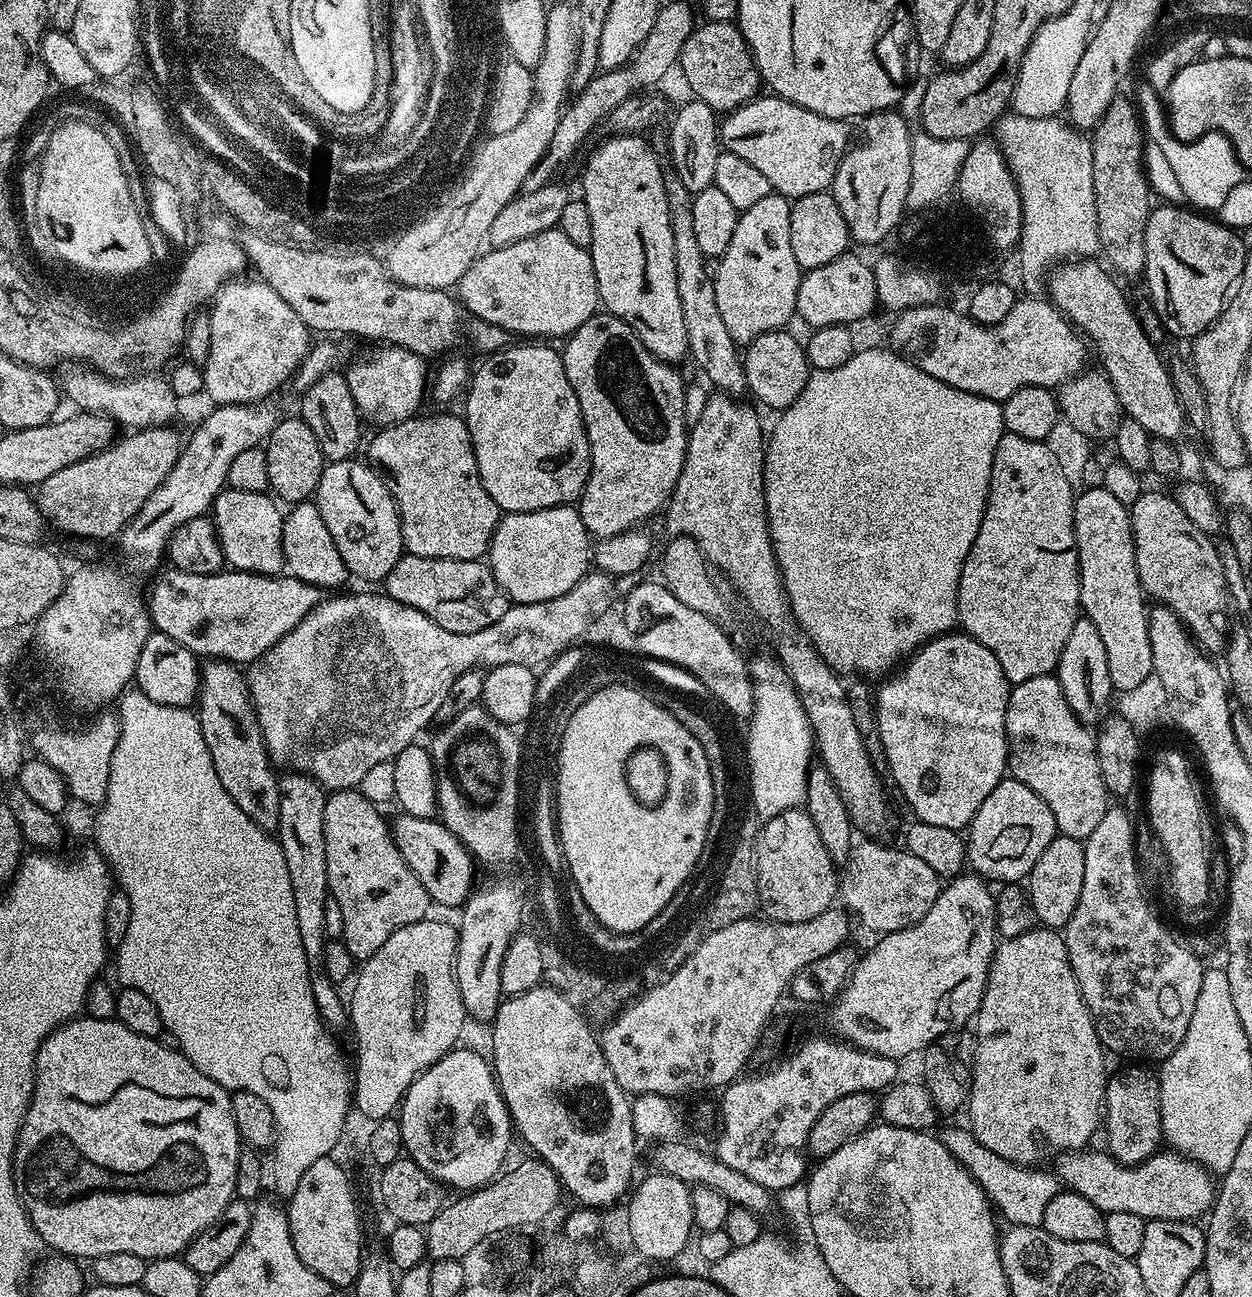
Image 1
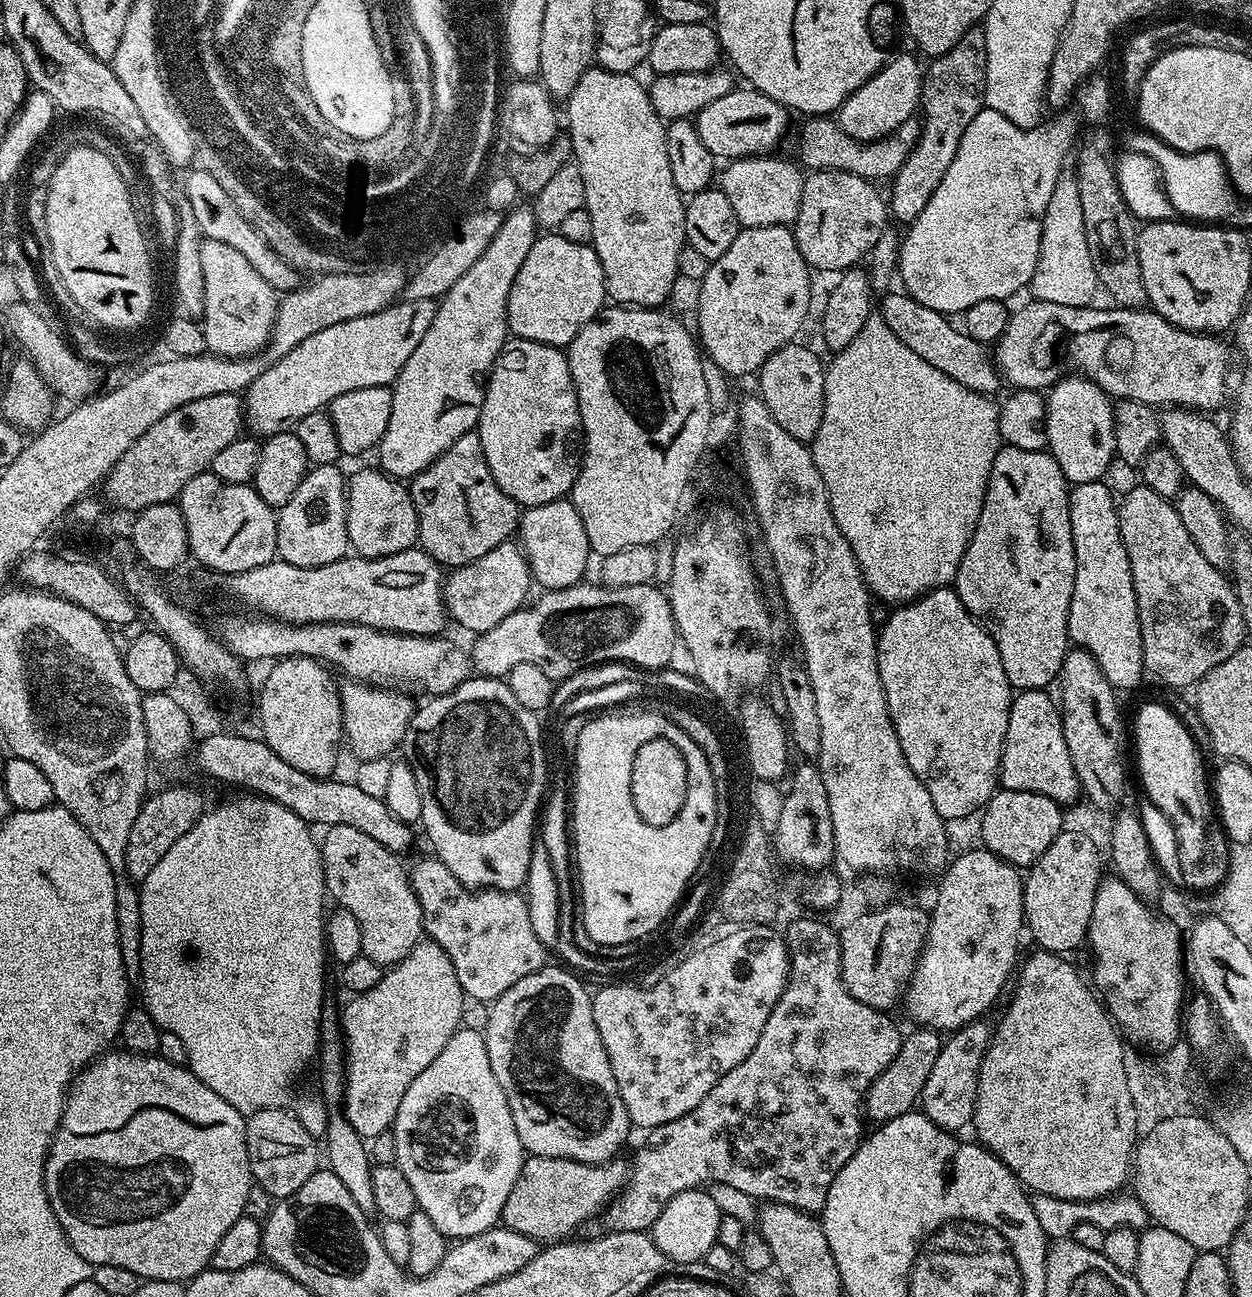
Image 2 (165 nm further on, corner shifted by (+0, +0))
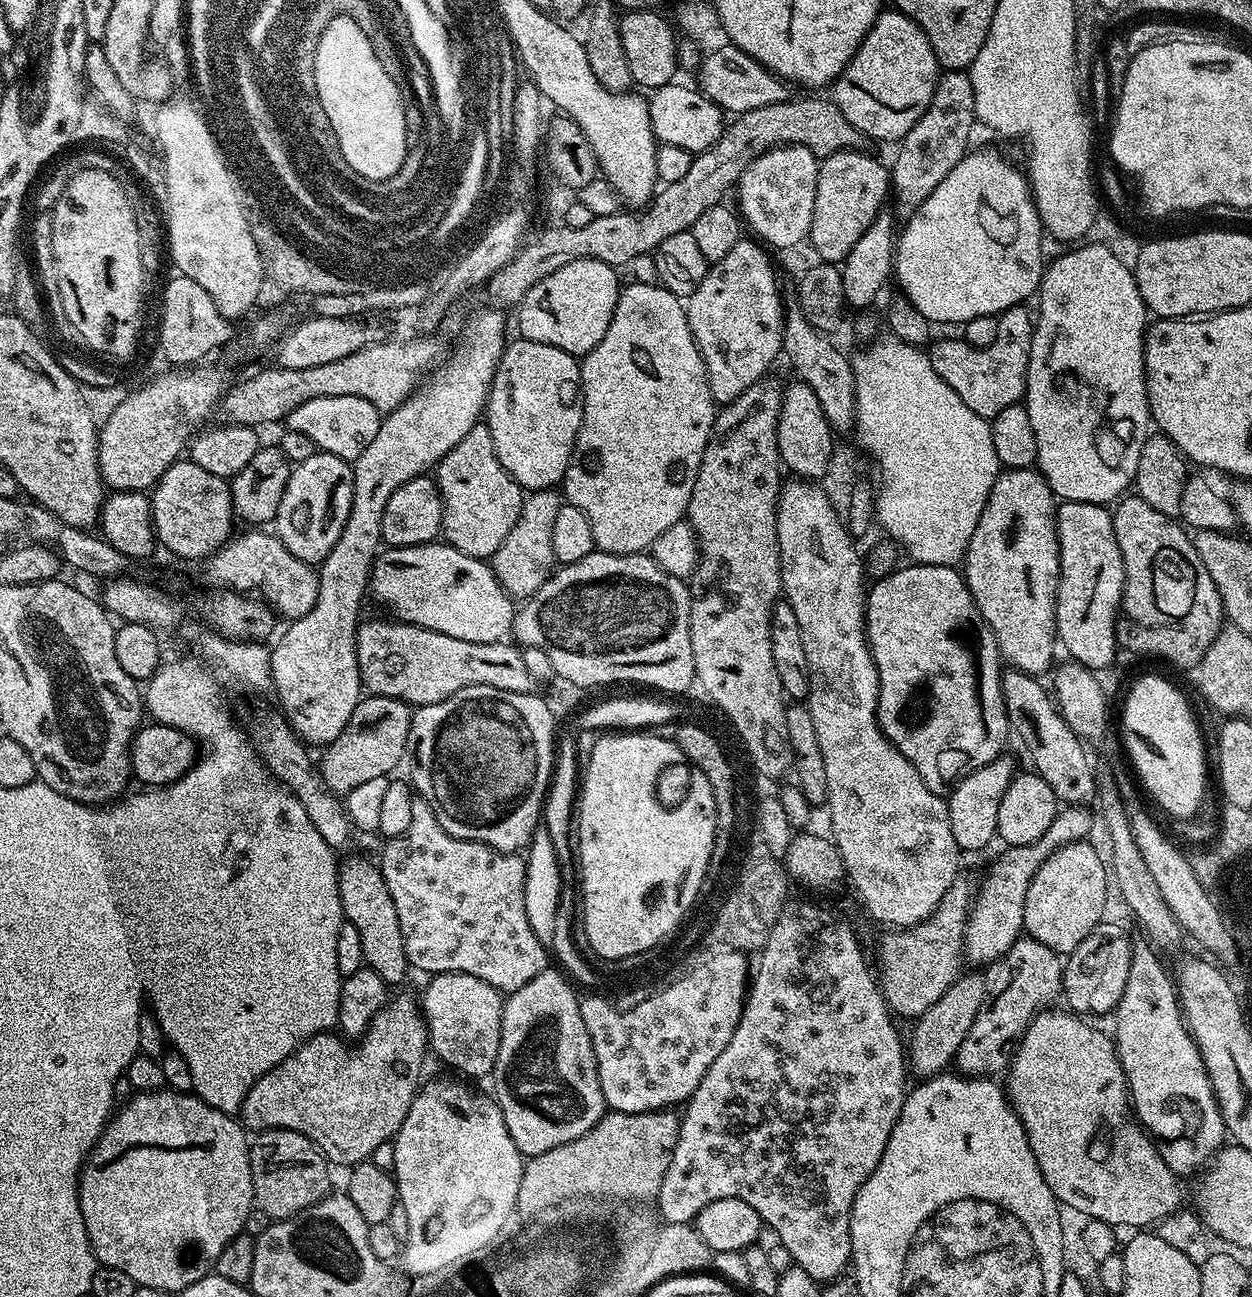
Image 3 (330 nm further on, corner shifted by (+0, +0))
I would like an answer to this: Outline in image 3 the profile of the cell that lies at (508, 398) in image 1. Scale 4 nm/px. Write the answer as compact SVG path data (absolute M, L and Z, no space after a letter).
M516 338L513 344L511 341L500 356L500 365L496 367L492 388L488 392L486 401L486 423L490 430L490 438L494 438L494 454L498 454L498 462L502 462L502 466L510 474L510 478L514 478L514 482L518 482L520 487L528 492L541 492L543 488L555 489L563 481L568 463L572 461L572 452L576 448L576 436L580 432L580 424L583 421L584 401L580 394L580 360L566 350L558 350L554 346L546 346L542 342L523 338Z

